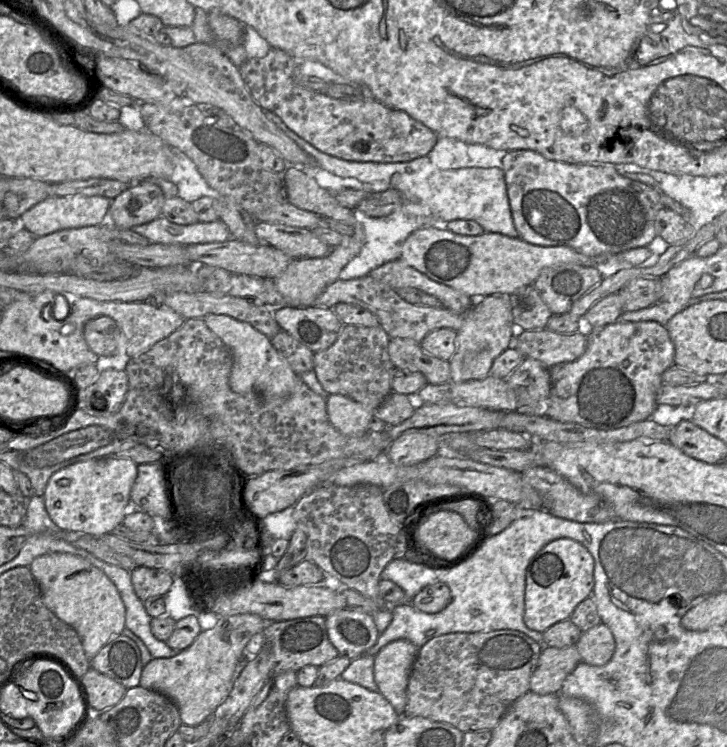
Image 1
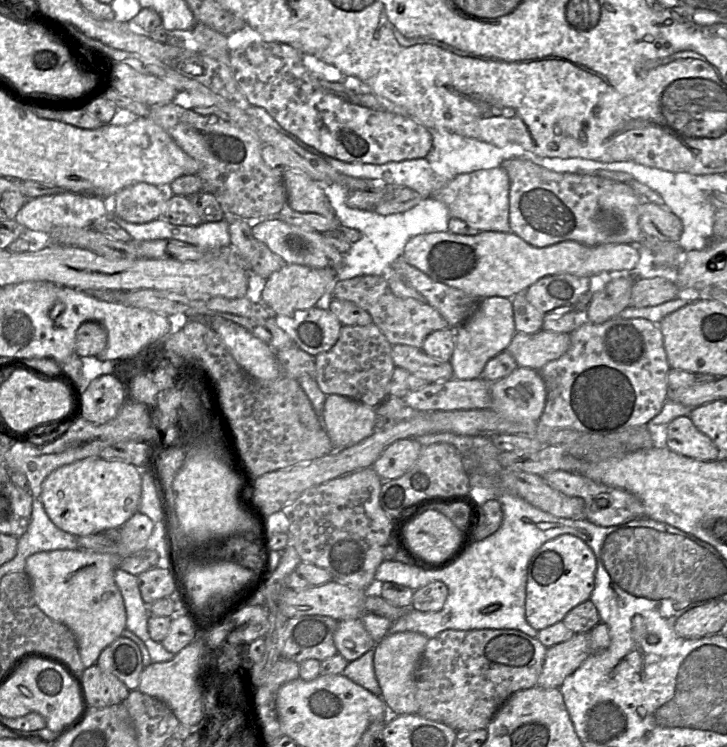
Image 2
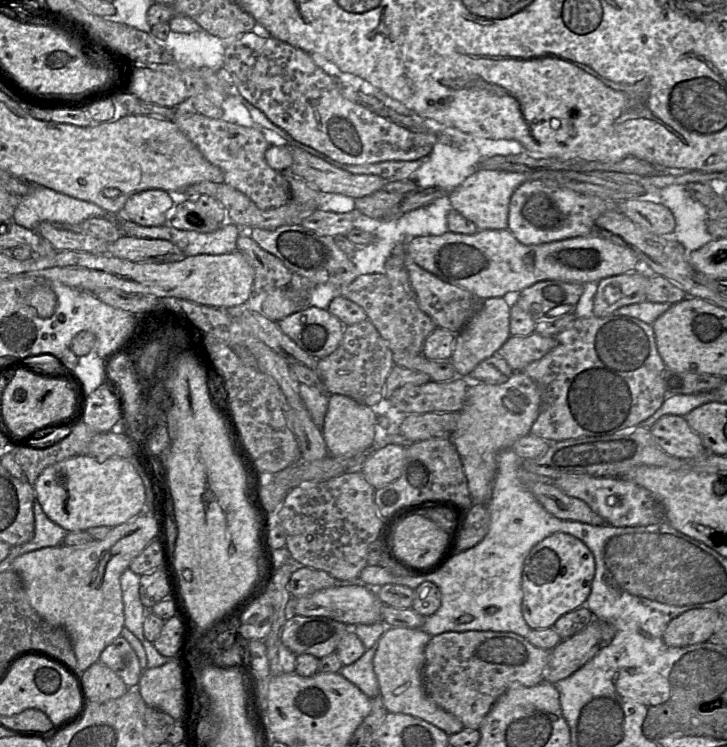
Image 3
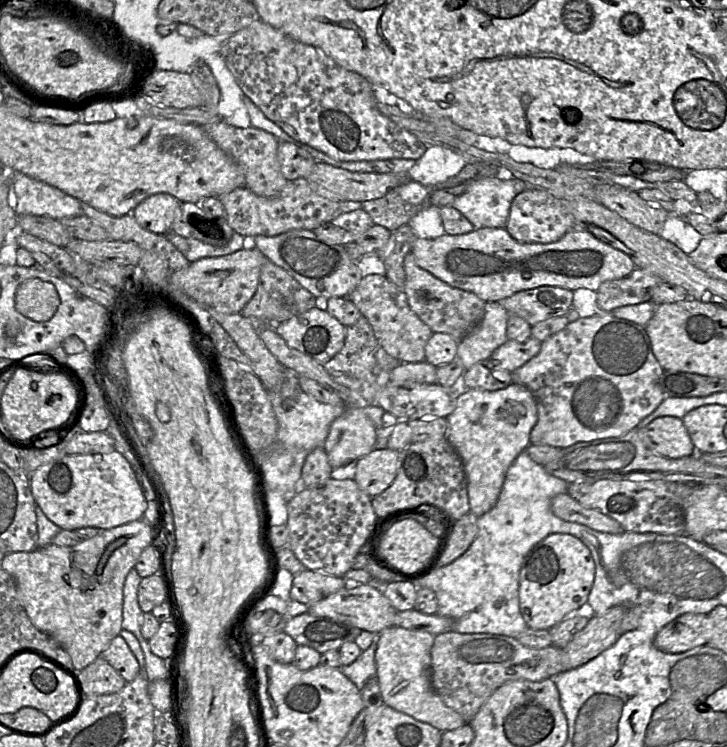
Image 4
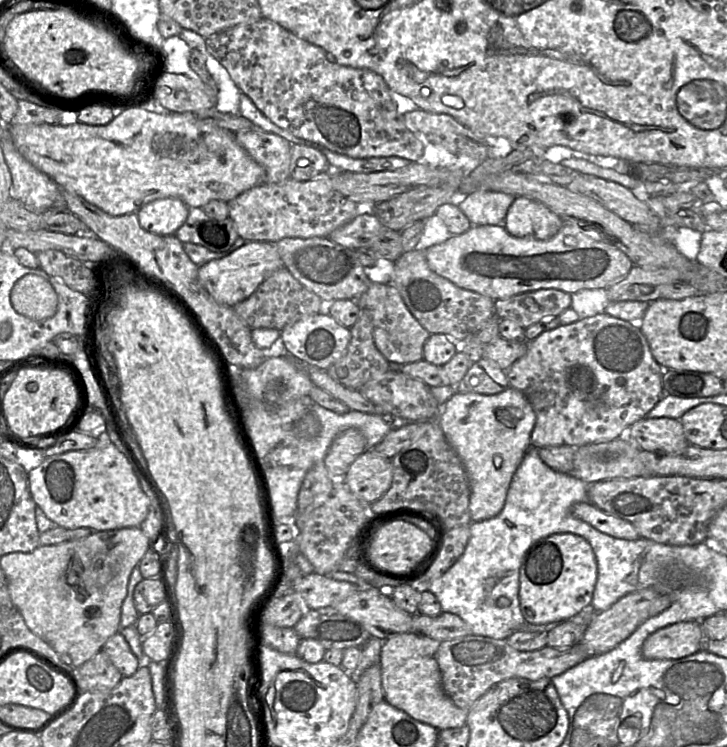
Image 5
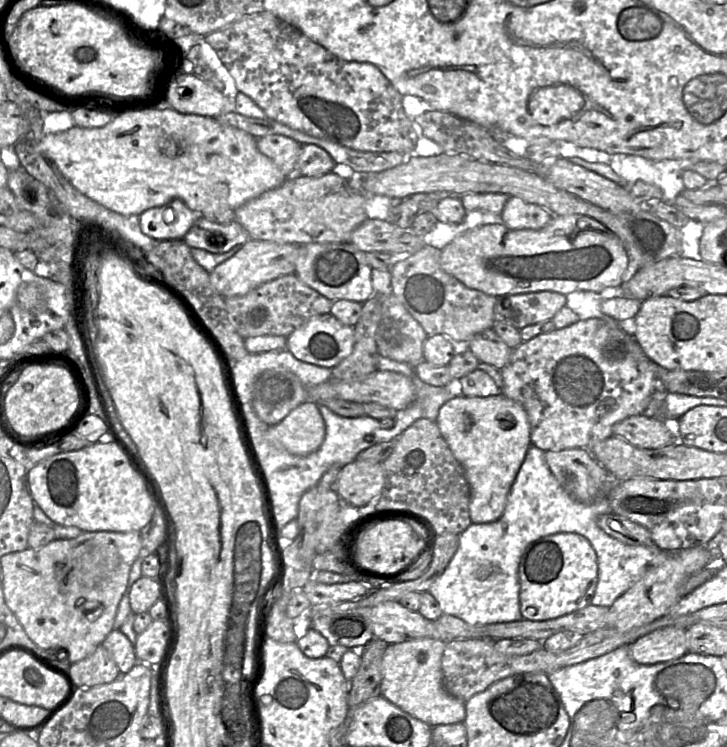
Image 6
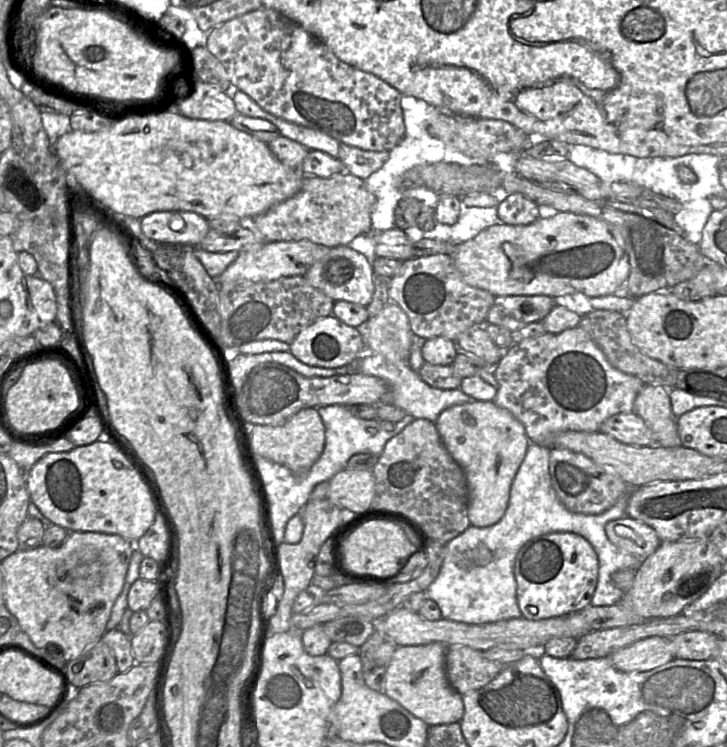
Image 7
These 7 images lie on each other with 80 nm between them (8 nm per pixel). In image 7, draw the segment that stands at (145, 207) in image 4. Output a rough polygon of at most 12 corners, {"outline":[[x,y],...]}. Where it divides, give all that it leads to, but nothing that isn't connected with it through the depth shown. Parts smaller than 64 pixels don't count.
{"outline":[[184,210],[152,212],[140,224],[155,242],[198,246],[210,229]]}

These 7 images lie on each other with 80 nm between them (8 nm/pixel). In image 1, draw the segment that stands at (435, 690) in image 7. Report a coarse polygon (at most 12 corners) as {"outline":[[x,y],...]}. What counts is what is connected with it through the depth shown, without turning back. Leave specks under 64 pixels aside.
{"outline":[[390,642],[374,659],[374,680],[399,715],[418,650]]}

